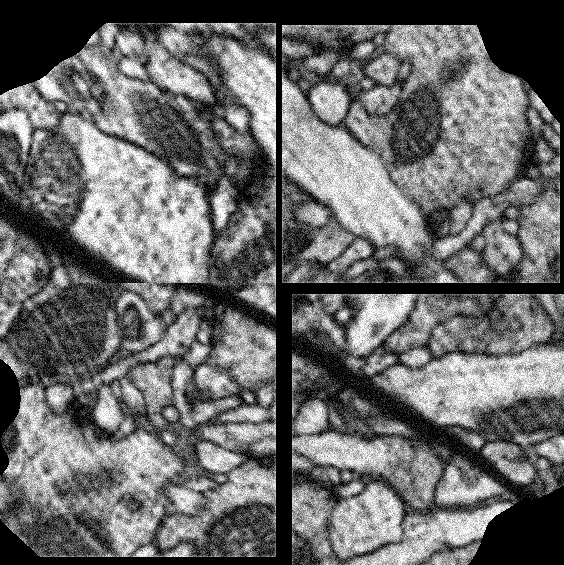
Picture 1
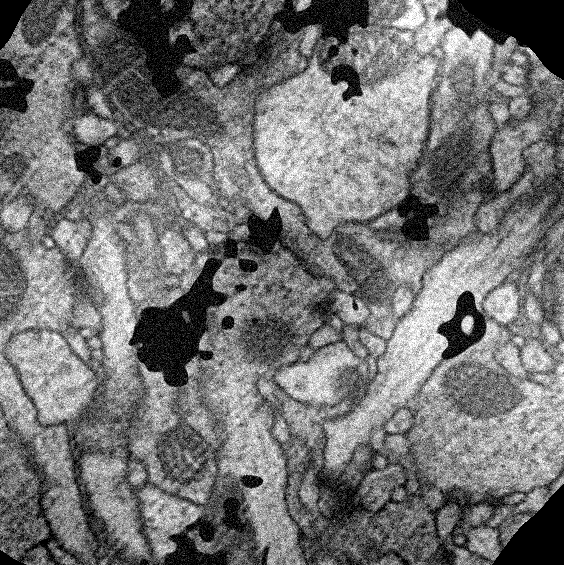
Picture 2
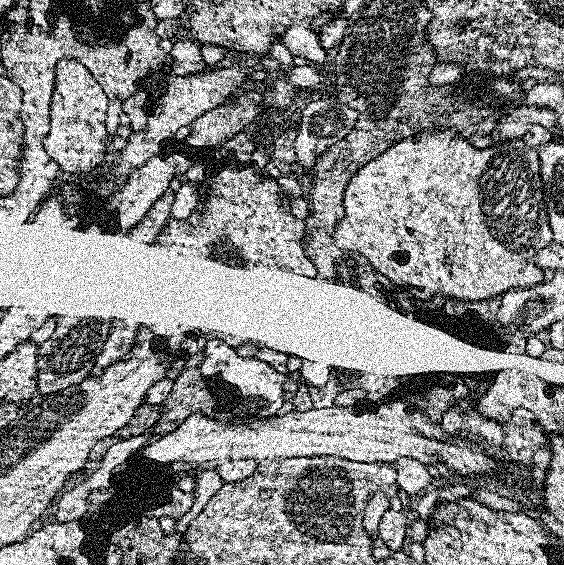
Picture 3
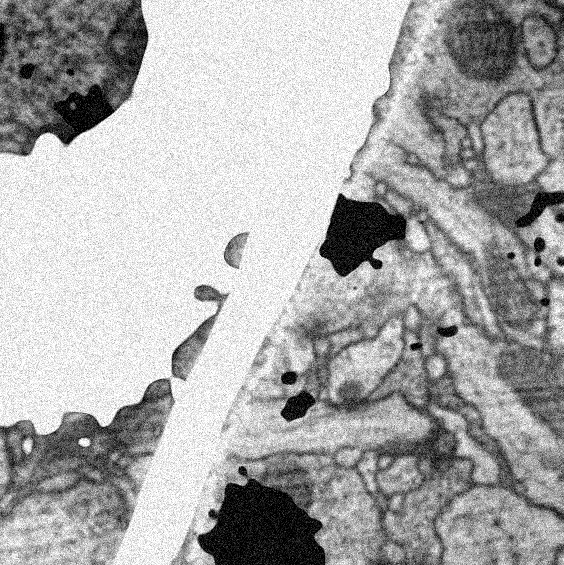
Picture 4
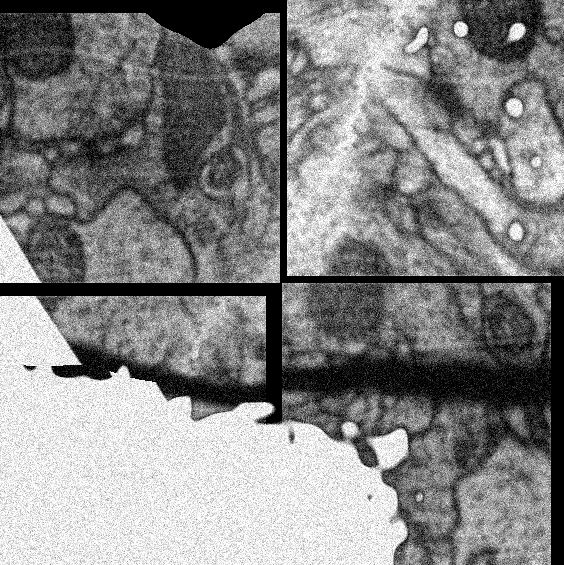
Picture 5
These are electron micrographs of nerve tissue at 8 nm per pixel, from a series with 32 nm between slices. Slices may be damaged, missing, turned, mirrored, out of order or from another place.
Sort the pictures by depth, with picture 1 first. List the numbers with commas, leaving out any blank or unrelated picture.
1, 5, 2, 3, 4

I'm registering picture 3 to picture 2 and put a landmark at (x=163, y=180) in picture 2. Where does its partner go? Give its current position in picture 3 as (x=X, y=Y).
(x=297, y=112)

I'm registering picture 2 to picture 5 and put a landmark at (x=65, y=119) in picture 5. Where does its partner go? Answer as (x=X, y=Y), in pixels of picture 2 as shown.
(x=268, y=7)

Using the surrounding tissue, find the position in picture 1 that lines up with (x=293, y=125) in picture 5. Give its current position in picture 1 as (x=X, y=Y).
(x=164, y=387)

